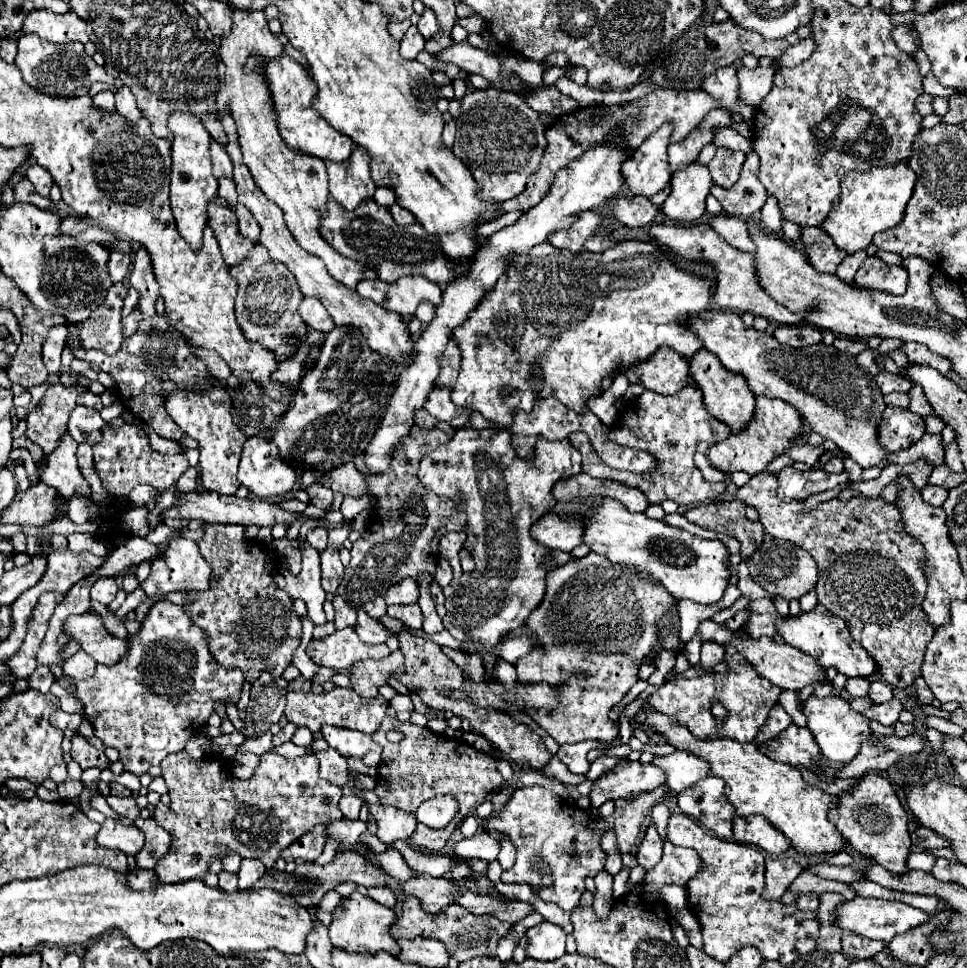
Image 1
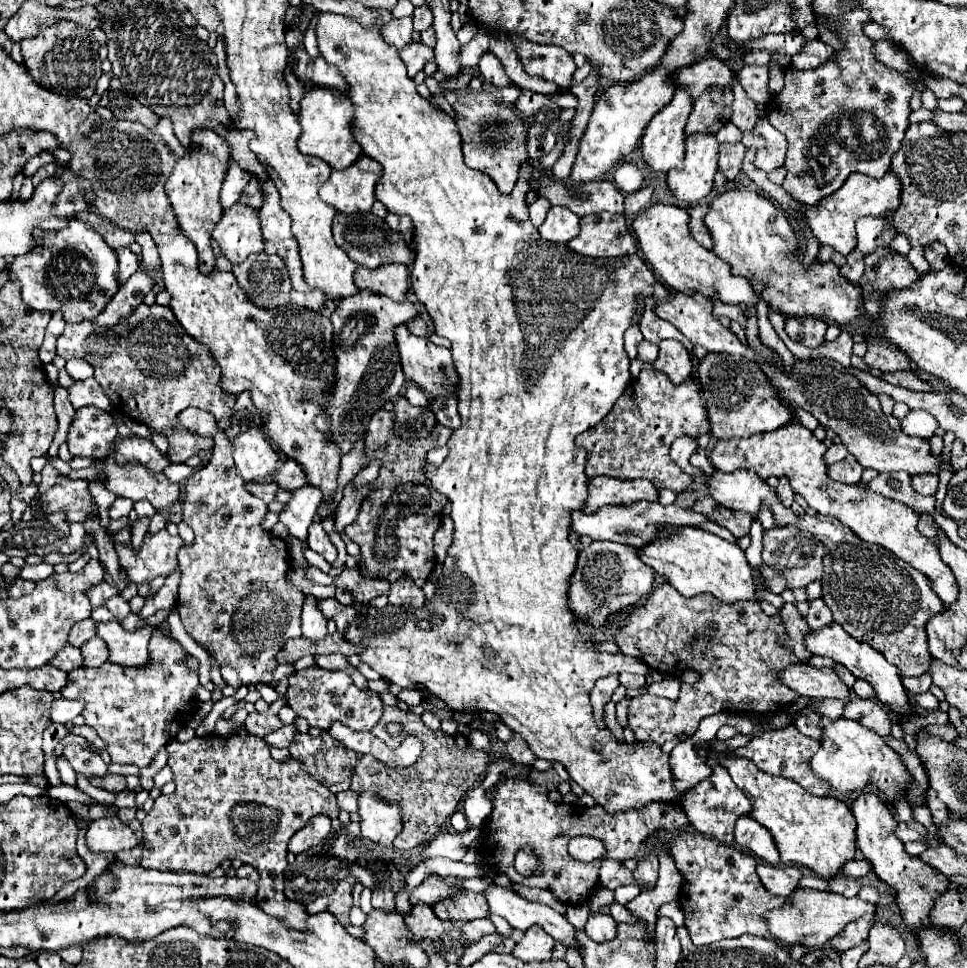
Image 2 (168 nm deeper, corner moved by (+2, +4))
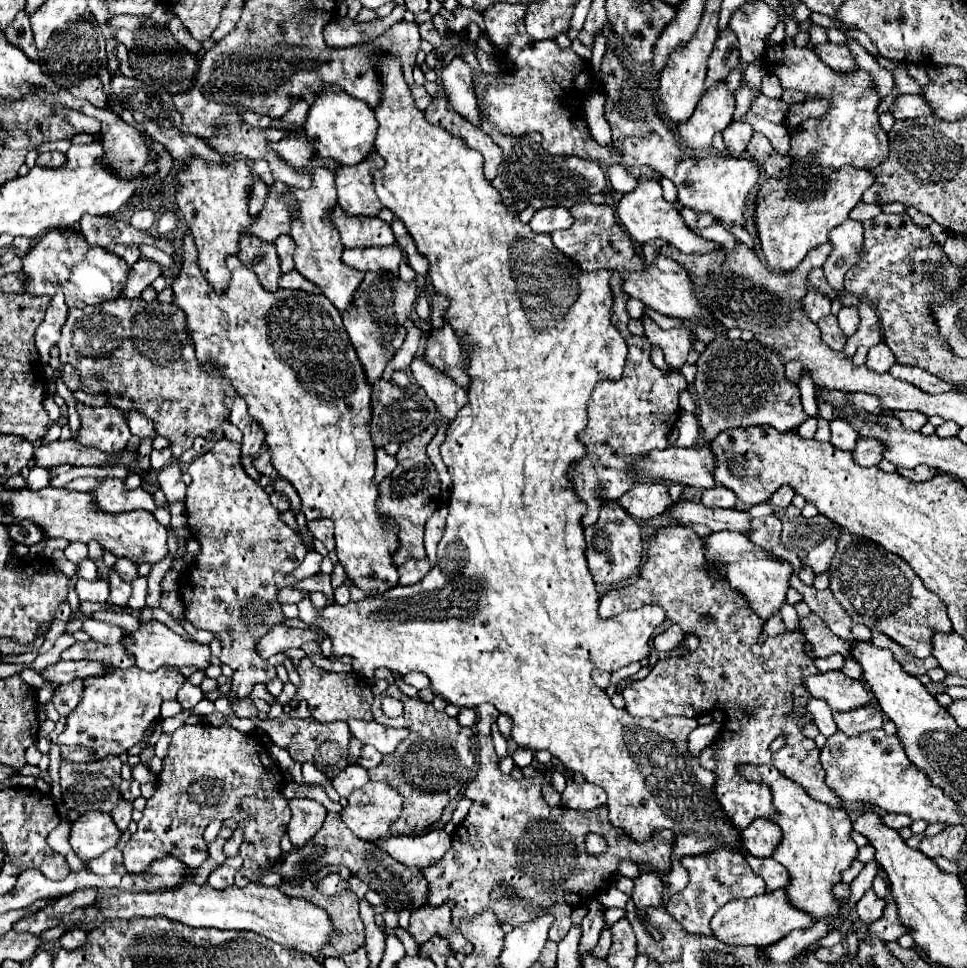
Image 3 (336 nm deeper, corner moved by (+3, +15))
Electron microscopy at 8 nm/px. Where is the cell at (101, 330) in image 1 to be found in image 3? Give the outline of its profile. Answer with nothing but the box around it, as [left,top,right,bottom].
[125,258,161,298]

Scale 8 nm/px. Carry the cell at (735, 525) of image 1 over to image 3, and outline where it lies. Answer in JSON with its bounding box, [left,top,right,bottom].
[701,486,737,508]

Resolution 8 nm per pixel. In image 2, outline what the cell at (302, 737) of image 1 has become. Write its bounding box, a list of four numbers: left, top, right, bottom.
[264,723,298,747]

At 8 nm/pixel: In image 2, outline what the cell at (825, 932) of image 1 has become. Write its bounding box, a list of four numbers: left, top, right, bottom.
[830,915,874,951]

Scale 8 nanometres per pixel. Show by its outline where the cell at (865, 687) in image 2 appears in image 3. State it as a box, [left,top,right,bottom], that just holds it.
[841,658,863,680]

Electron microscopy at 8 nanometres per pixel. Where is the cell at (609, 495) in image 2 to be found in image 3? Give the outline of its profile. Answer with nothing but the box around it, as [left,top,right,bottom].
[617,482,673,518]

